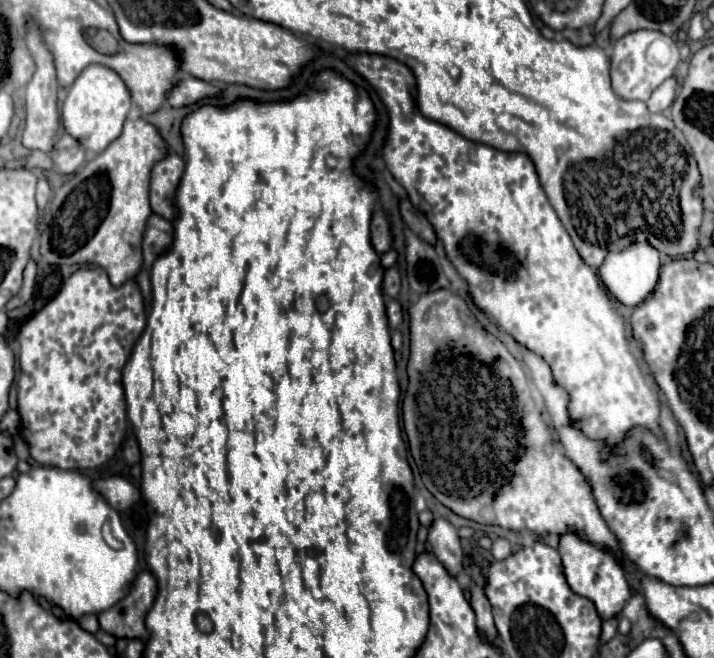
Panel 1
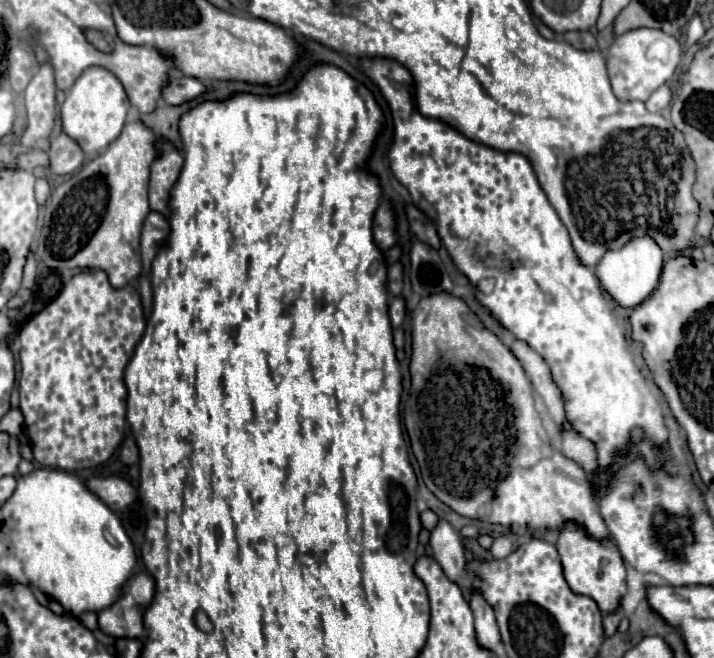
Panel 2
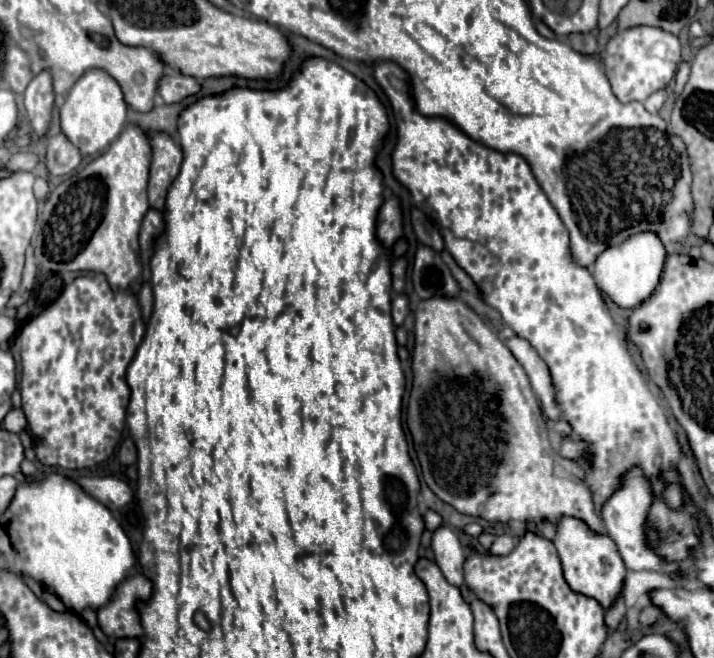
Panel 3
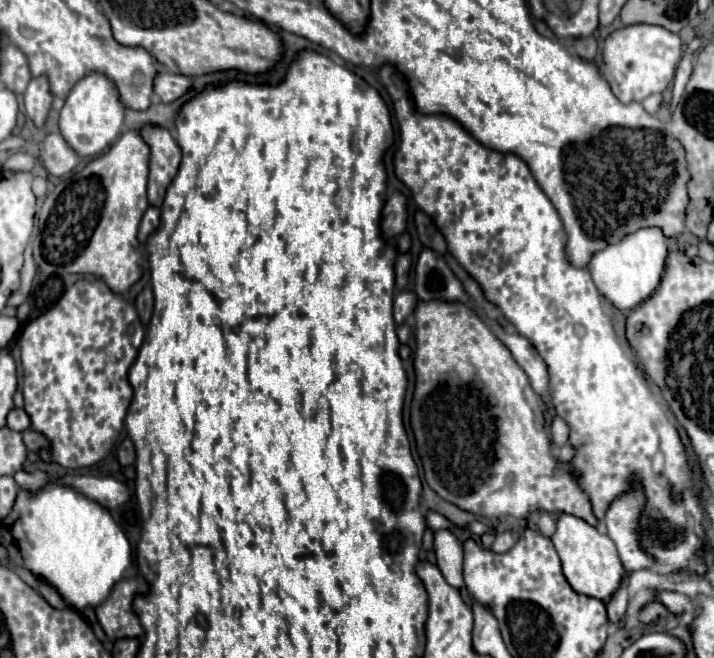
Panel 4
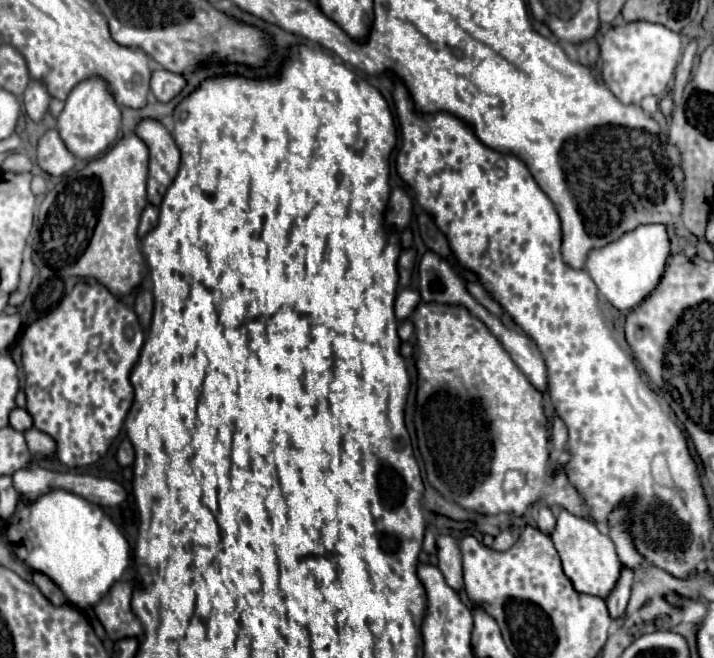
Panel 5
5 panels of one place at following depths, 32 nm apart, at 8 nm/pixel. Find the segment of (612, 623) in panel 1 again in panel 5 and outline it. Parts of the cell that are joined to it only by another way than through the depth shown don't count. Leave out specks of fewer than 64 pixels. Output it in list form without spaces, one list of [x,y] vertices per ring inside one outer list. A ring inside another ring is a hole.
[[[624,568],[622,574],[620,574],[620,580],[618,580],[618,584],[616,584],[616,588],[614,588],[612,594],[606,598],[608,612],[610,612],[610,618],[612,618],[612,620],[624,616],[626,604],[628,604],[628,598],[630,598],[630,584],[632,584],[632,570]]]

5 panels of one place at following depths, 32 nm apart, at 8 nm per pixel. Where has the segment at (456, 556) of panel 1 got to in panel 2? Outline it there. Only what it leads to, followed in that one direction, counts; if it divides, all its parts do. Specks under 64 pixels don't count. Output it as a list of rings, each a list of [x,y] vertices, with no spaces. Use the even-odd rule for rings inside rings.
[[[438,520],[436,528],[430,532],[430,546],[446,576],[458,582],[466,568],[466,556],[458,532],[446,520]]]

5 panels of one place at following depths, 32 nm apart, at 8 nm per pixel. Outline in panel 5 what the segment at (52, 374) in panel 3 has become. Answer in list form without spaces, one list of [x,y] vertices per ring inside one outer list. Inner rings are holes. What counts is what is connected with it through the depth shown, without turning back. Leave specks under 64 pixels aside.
[[[78,282],[46,316],[38,318],[20,336],[22,366],[26,374],[26,410],[34,420],[34,428],[48,434],[56,442],[56,454],[64,466],[78,468],[100,460],[122,430],[124,418],[130,410],[134,392],[130,384],[130,370],[138,360],[144,344],[144,330],[134,308],[122,304],[100,282]]]

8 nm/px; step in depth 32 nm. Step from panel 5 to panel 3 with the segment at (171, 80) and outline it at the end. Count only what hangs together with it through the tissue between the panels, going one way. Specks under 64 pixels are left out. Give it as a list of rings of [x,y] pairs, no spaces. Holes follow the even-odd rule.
[[[166,74],[160,80],[158,86],[158,94],[162,96],[162,100],[166,104],[176,104],[182,102],[188,96],[194,96],[200,92],[200,84],[192,78],[192,76],[184,76],[184,74]]]

